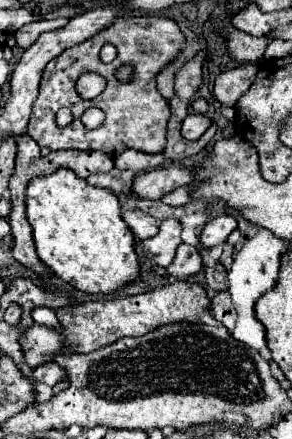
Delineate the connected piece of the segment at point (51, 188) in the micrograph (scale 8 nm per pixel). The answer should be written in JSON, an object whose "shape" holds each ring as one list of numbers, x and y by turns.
{"shape":[[68,168,30,180,26,188,26,216,32,226,36,254,46,268,74,288,88,294,108,294,138,276,134,234,120,214,116,194,90,186]]}

